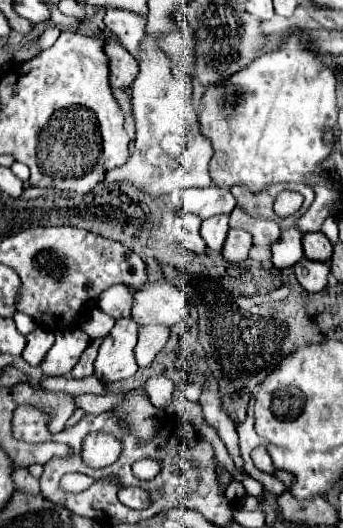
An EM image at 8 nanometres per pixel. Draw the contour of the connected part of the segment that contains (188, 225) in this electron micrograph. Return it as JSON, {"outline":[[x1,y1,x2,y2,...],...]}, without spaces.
{"outline":[[179,213,177,219,175,219,175,225,173,225,173,235,175,235,175,241,181,243,185,249,189,249,191,253,205,253,207,245,199,233,199,227,201,227,201,219,197,215,191,215,191,213]]}

